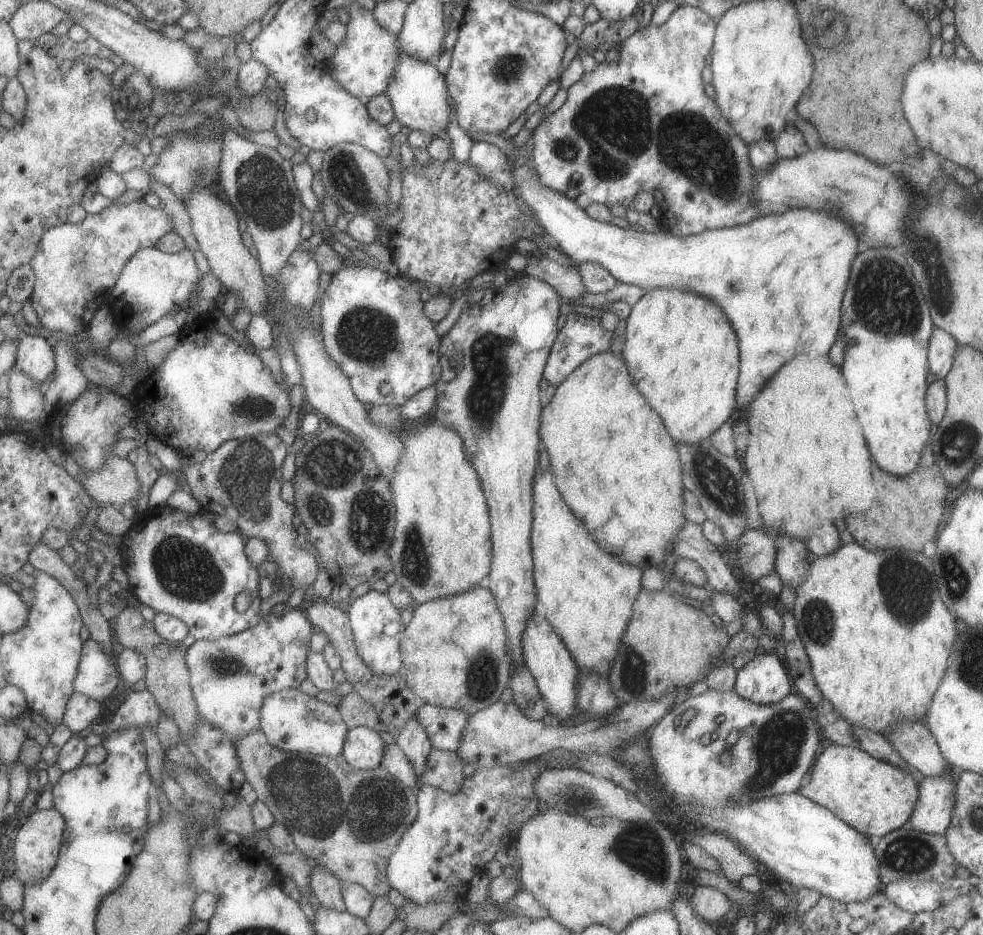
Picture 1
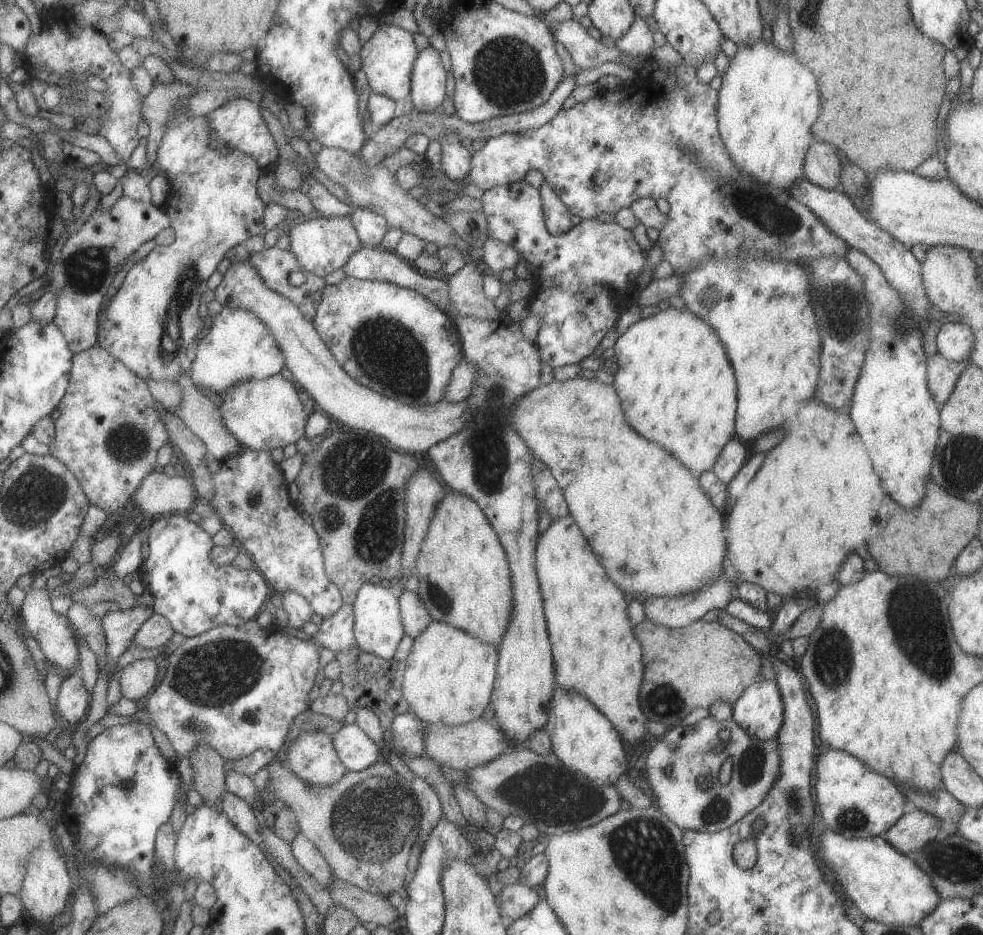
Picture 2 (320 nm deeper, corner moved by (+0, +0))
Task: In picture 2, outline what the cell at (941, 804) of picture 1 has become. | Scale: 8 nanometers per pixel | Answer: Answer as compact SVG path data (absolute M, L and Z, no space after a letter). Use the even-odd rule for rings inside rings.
M917 809L902 815L880 838L900 854L911 856L911 852L940 837L940 828L939 818Z

